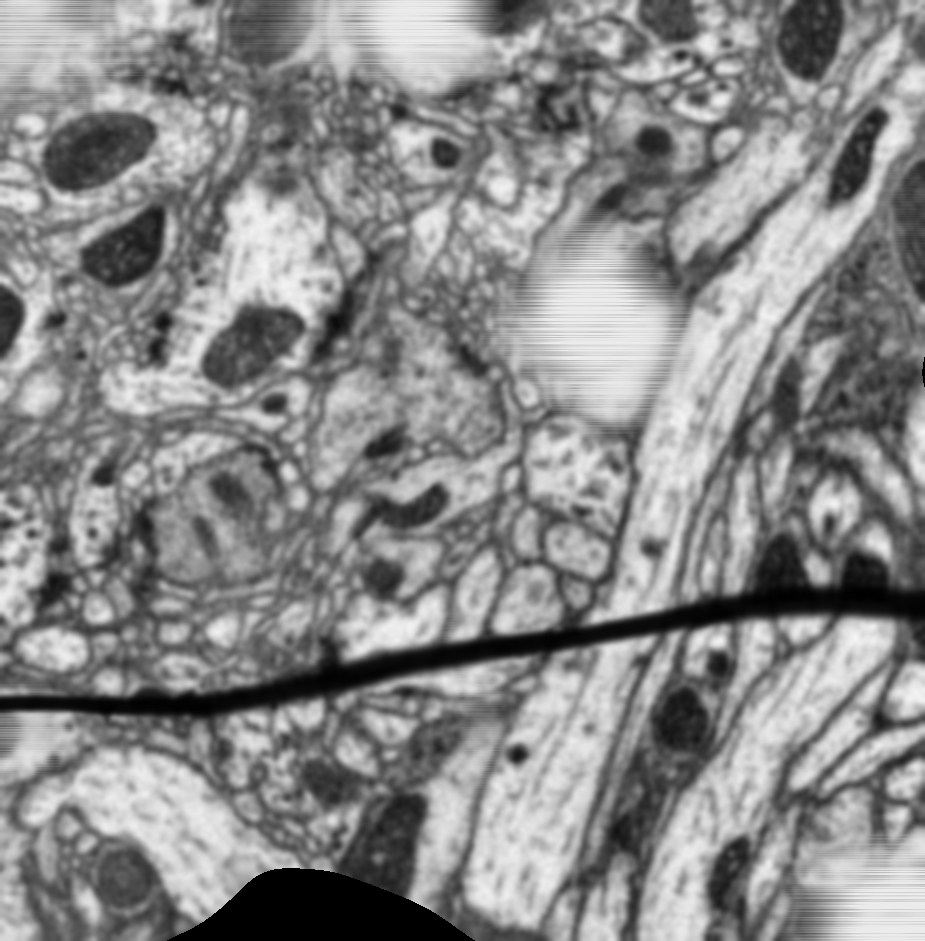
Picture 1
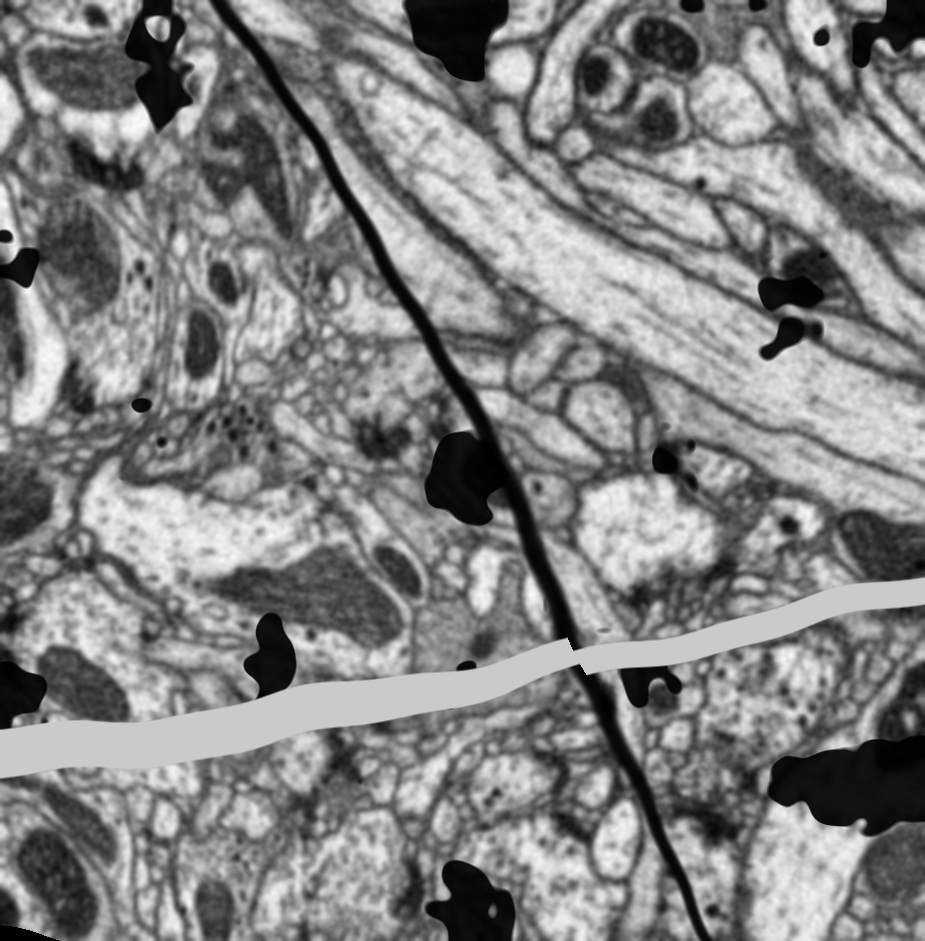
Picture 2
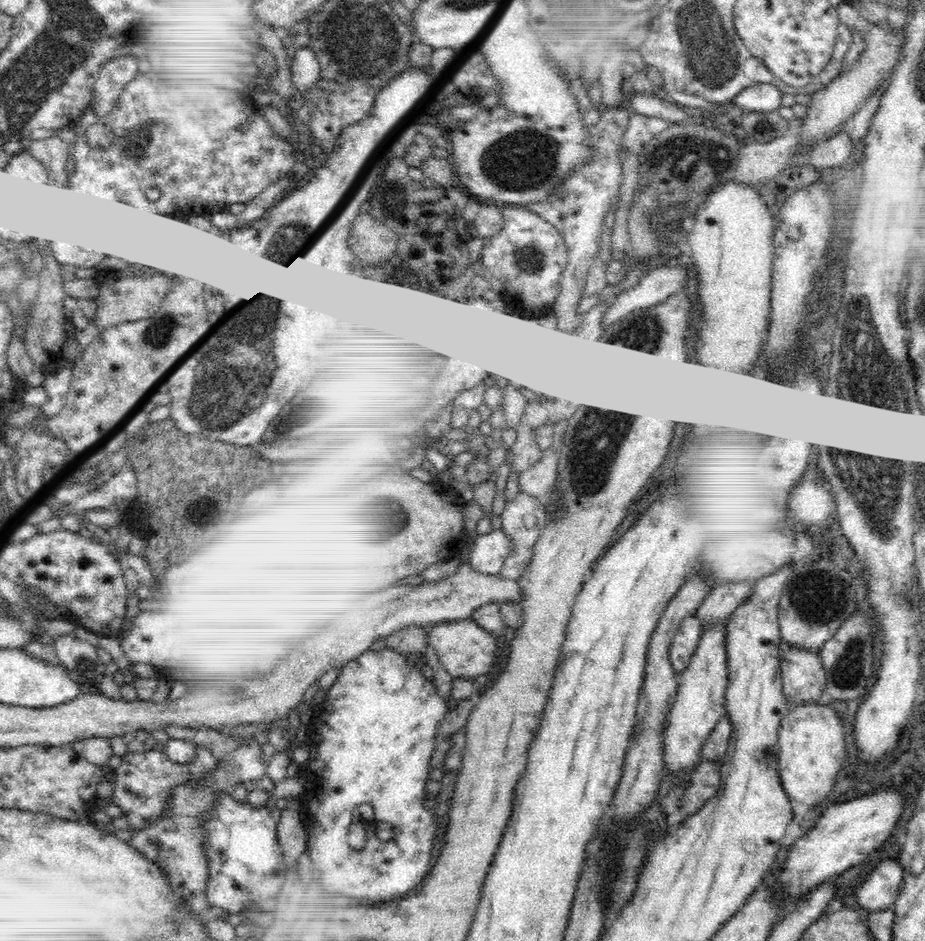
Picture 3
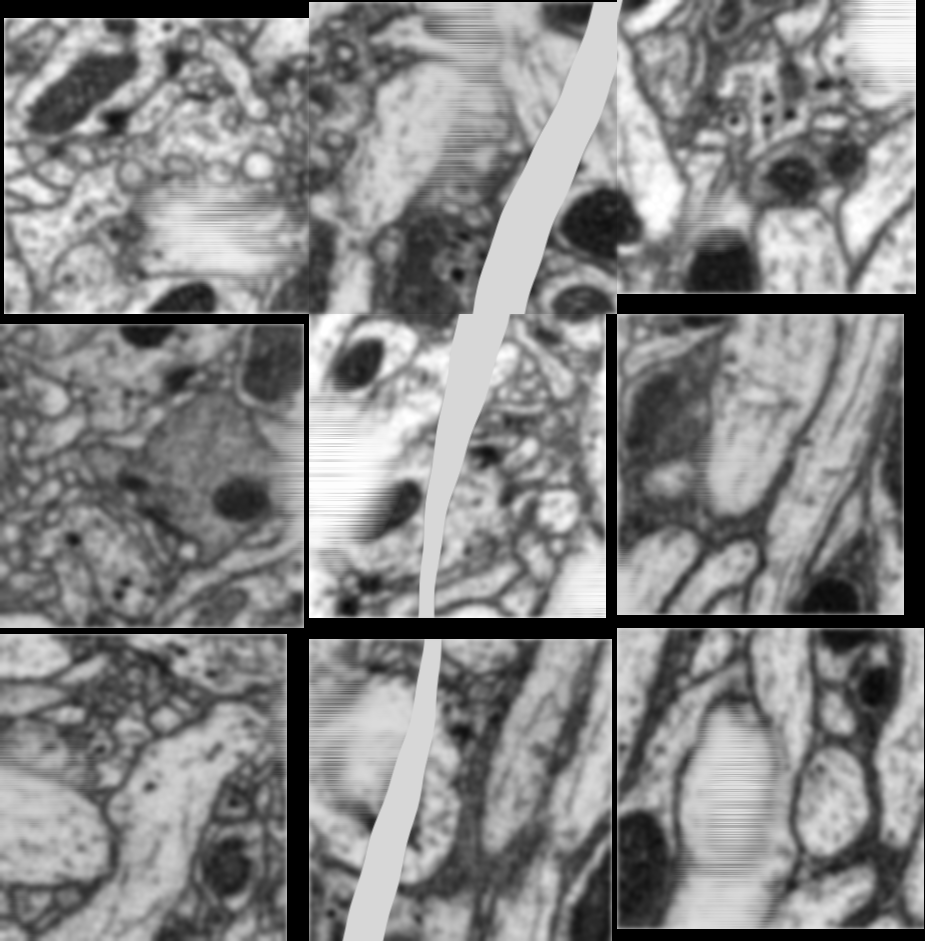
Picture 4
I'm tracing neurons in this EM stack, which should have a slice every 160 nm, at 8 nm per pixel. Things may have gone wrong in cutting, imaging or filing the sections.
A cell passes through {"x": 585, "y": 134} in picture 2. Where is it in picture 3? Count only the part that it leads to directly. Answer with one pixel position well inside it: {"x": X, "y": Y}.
{"x": 724, "y": 598}

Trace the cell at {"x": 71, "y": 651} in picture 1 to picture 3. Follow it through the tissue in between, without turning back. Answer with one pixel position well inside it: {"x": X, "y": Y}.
{"x": 13, "y": 677}

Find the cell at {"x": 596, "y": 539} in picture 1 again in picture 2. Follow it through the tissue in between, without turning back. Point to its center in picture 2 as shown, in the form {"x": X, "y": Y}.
{"x": 535, "y": 358}

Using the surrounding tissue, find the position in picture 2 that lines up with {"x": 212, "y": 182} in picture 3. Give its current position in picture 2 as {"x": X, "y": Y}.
{"x": 118, "y": 640}

